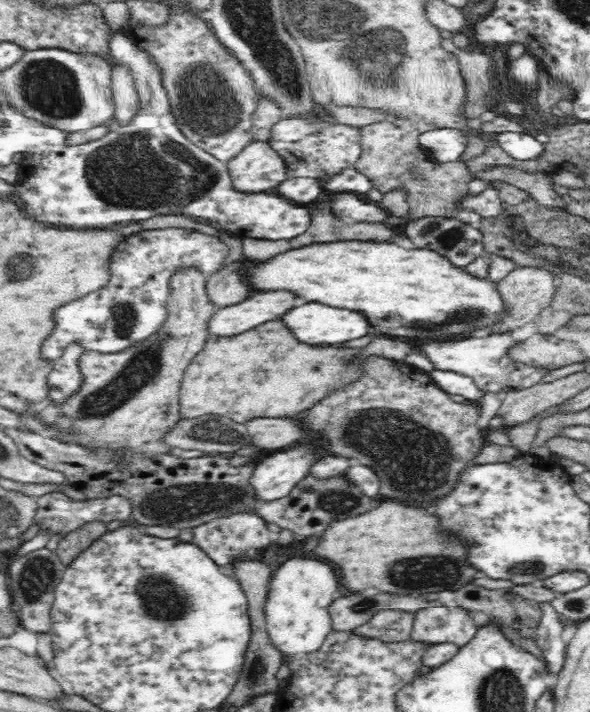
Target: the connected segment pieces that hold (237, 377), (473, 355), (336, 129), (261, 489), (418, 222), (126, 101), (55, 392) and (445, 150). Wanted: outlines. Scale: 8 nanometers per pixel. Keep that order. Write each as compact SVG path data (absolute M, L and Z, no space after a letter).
M280 320L260 324L240 336L217 337L212 334L201 351L186 368L180 387L180 418L188 420L204 415L228 417L234 422L245 424L252 418L282 418L296 416L302 410L318 404L328 392L342 390L346 384L332 382L342 380L342 348L316 348L300 344L288 326Z
M496 333L481 338L468 337L464 340L452 340L452 342L432 342L432 344L424 344L420 352L434 365L434 370L468 376L474 380L480 390L502 396L515 389L530 388L540 383L549 372L548 369L535 368L535 366L512 360L510 356L507 356L512 344L514 344L512 336Z
M280 116L271 126L267 140L272 149L283 157L287 164L288 179L306 177L322 182L345 168L352 168L360 156L360 129L345 124L329 124L318 118L314 121Z
M302 444L296 448L290 448L286 452L268 452L266 458L259 460L252 473L252 491L260 500L273 501L280 497L288 496L289 492L308 475L312 464L316 460L316 450L310 444Z
M431 216L414 219L406 226L406 236L414 242L414 248L428 248L434 252L440 252L442 256L448 256L452 264L468 266L477 260L485 251L483 246L483 235L477 226L464 224L458 218L452 216Z
M124 62L116 64L111 70L111 89L115 100L112 120L118 120L120 126L126 126L139 112L140 96L132 79L132 70Z
M70 342L62 356L55 360L56 366L48 376L48 396L43 403L60 403L76 393L83 384L78 360L85 352L80 342Z
M434 129L422 134L421 143L426 152L440 163L456 162L468 150L468 139L459 129Z

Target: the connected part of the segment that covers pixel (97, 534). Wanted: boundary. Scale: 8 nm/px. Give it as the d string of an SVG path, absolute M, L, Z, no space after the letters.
M101 521L87 523L82 528L61 539L55 552L61 558L62 563L66 566L70 565L95 540L106 534L104 528L107 528L107 526Z

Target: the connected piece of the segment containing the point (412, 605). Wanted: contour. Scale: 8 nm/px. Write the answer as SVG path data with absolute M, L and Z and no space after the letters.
M352 594L340 596L328 607L334 631L352 632L355 628L366 624L377 612L383 610L406 611L415 616L422 609L428 608L429 601L415 595L392 596L392 594Z

